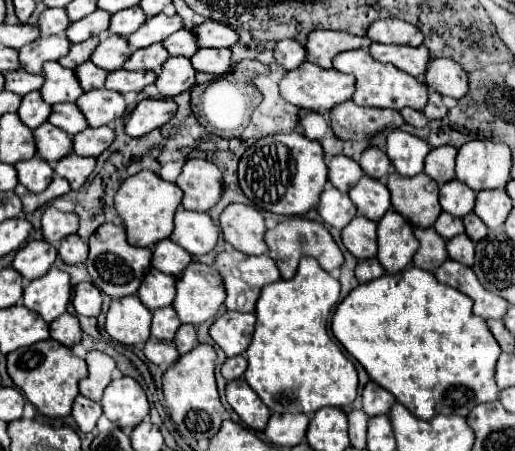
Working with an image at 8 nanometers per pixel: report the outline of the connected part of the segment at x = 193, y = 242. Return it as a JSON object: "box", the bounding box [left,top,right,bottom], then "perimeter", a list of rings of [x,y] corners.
{"box":[171,209,219,255],"perimeter":[[[179,209],[175,213],[175,229],[171,241],[183,245],[191,255],[205,255],[217,243],[219,231],[207,213]]]}

